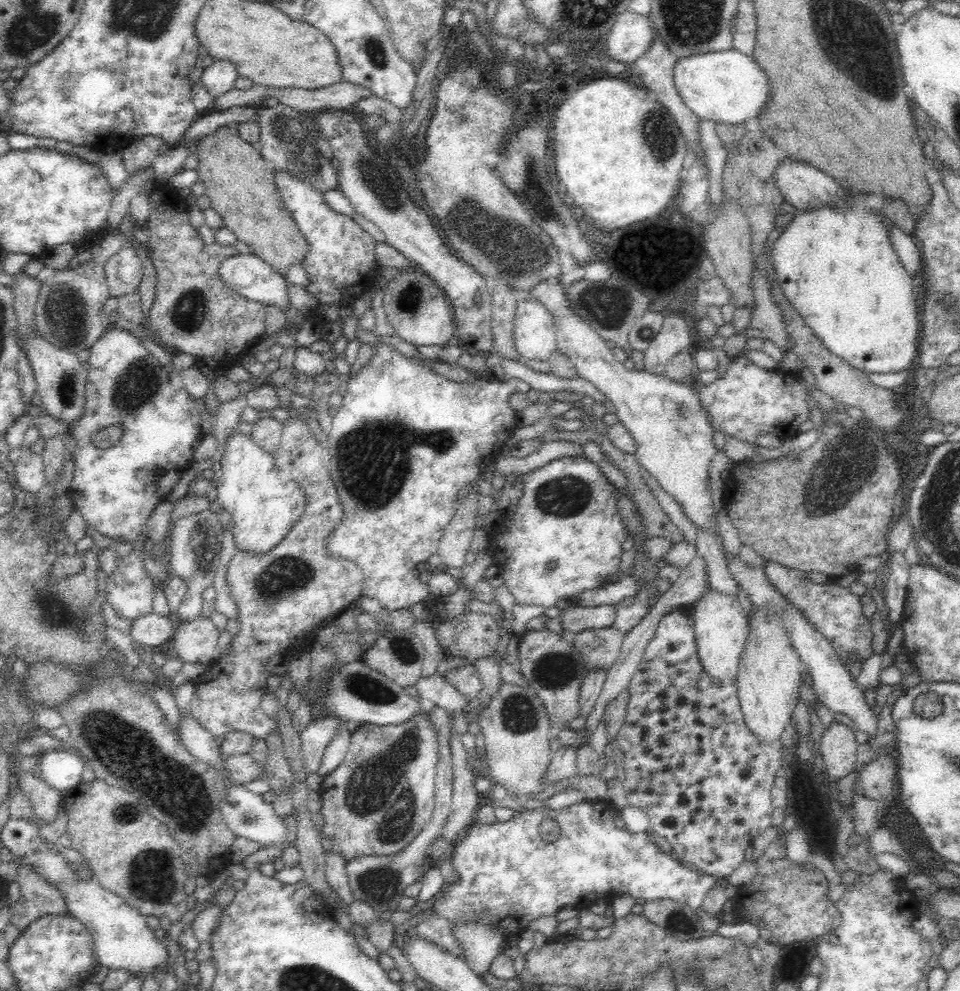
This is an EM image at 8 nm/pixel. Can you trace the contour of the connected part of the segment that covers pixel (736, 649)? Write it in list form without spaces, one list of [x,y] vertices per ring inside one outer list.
[[[708,588],[694,604],[692,618],[698,659],[706,674],[716,679],[736,680],[749,633],[749,621],[737,597]]]

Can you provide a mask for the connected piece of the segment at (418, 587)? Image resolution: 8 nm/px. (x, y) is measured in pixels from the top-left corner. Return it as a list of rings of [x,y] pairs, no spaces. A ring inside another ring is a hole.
[[[383,343],[374,350],[374,354],[368,364],[364,365],[356,374],[350,376],[347,388],[344,394],[342,393],[342,405],[333,416],[331,429],[326,441],[326,447],[331,454],[329,475],[334,481],[341,500],[343,517],[334,532],[324,541],[329,552],[334,557],[338,555],[344,559],[350,559],[362,569],[363,594],[371,599],[376,598],[376,600],[379,600],[381,606],[388,611],[407,608],[411,604],[425,601],[426,596],[430,594],[428,583],[420,581],[414,568],[419,562],[426,562],[430,556],[438,554],[438,546],[440,546],[443,532],[453,519],[459,503],[458,493],[467,484],[478,480],[482,476],[485,466],[502,452],[506,440],[510,438],[510,434],[517,428],[520,414],[510,407],[509,399],[514,394],[517,394],[516,392],[527,392],[530,388],[531,386],[527,382],[519,378],[511,378],[503,382],[502,377],[485,376],[484,374],[478,374],[471,384],[457,383],[430,368],[424,357],[418,358],[418,360],[406,358],[390,347],[390,345]]]

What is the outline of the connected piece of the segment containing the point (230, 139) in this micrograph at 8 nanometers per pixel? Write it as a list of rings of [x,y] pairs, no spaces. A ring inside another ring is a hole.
[[[233,125],[218,127],[214,132],[203,136],[196,142],[193,150],[199,157],[197,166],[199,182],[205,186],[204,193],[210,198],[210,206],[222,216],[224,226],[237,236],[237,240],[250,245],[254,250],[254,256],[264,260],[274,271],[286,278],[288,268],[292,264],[302,264],[304,257],[308,256],[308,243],[276,188],[275,168],[262,157],[257,146],[246,142],[238,135]]]

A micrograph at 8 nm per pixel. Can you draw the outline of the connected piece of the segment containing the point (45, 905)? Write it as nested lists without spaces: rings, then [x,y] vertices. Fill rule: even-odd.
[[[20,865],[18,869],[19,899],[9,906],[9,923],[20,932],[26,930],[34,920],[46,914],[66,914],[64,895],[48,880],[43,880],[30,865]]]

